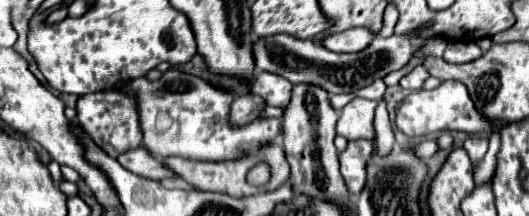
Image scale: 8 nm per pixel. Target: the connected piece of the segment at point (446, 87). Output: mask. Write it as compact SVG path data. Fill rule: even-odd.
M454 79L440 83L432 91L420 89L420 91L414 91L412 95L406 95L398 107L396 125L408 137L428 135L428 133L438 133L438 131L466 131L466 133L490 131L490 123L474 109L474 103L466 91L466 85Z

